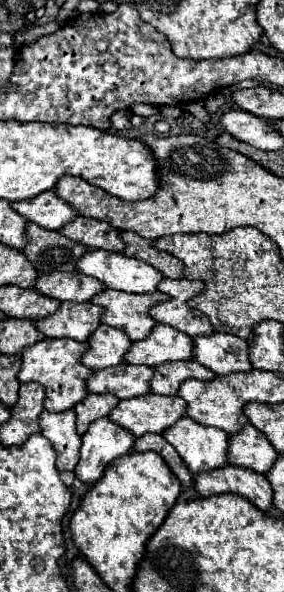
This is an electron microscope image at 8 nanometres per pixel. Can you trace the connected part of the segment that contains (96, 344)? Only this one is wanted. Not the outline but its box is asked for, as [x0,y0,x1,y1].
[82,324,132,370]

